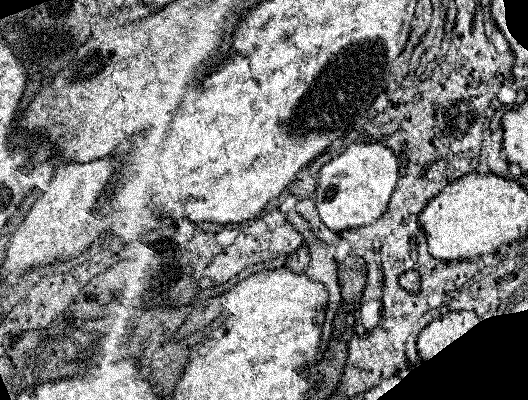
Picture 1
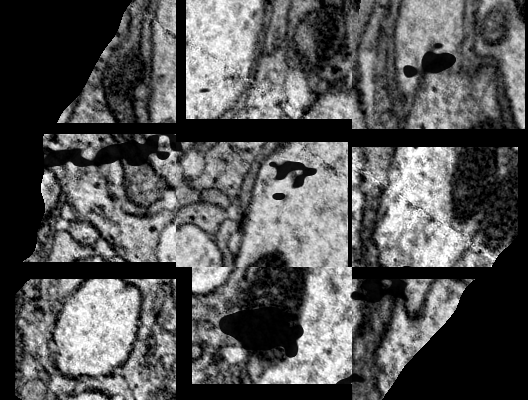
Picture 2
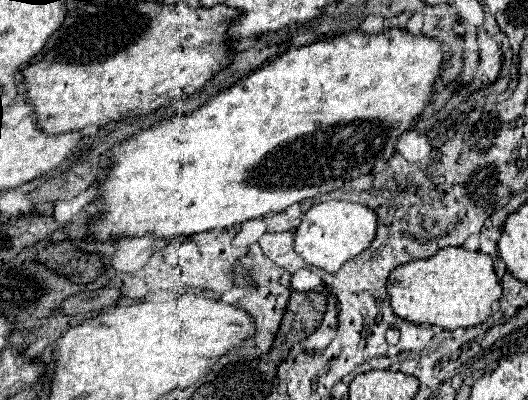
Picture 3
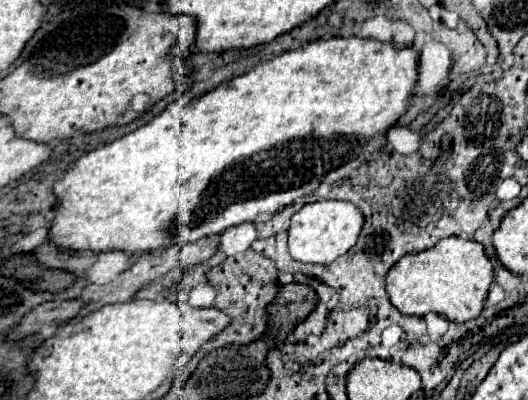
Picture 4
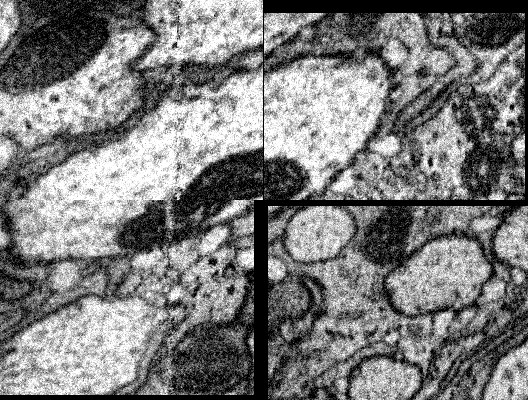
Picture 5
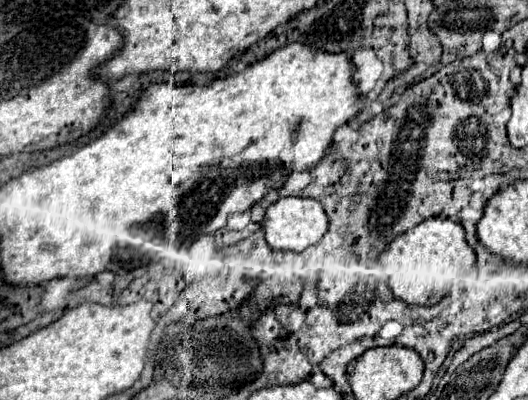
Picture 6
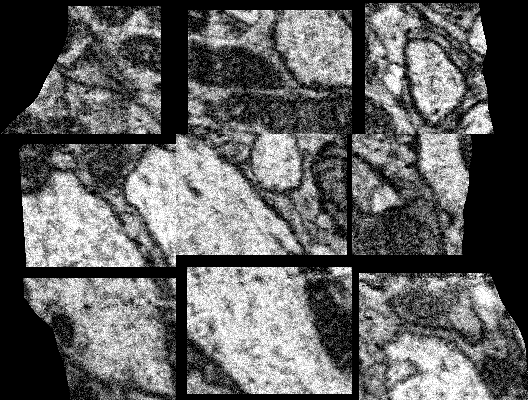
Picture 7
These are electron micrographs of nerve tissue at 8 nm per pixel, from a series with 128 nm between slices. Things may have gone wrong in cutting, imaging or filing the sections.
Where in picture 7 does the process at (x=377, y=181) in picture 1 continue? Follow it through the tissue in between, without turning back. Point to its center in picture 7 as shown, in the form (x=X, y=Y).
(x=276, y=162)

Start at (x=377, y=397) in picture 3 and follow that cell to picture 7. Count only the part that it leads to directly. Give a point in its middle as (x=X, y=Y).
(x=436, y=84)

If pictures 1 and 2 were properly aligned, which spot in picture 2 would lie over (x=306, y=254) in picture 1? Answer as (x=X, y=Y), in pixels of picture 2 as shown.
(x=181, y=194)

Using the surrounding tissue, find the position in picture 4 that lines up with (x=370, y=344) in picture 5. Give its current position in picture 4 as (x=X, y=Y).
(x=366, y=339)

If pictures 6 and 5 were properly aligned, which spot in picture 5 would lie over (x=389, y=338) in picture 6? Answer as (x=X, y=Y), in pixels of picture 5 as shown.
(x=386, y=342)

